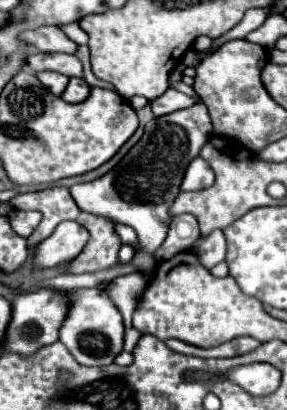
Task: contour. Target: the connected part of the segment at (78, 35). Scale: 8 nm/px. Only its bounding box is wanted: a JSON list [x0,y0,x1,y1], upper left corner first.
[60,22,88,44]

